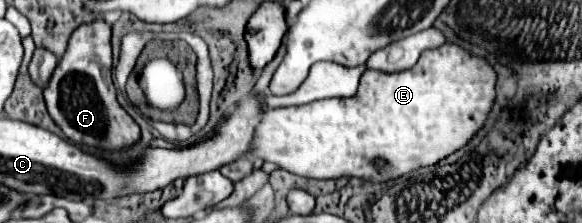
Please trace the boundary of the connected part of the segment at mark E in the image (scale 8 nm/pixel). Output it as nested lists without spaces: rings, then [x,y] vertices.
[[[443,44],[441,48],[435,48],[431,52],[423,52],[423,56],[419,58],[419,64],[415,64],[409,70],[403,72],[395,72],[395,74],[379,74],[379,72],[363,72],[361,76],[361,84],[359,84],[359,96],[355,96],[355,100],[339,100],[339,98],[331,98],[331,100],[319,100],[315,104],[305,104],[305,106],[289,106],[289,108],[275,108],[275,110],[267,110],[263,114],[263,118],[257,122],[255,132],[253,132],[253,140],[251,146],[247,150],[247,158],[251,160],[263,160],[263,162],[273,162],[279,168],[297,174],[297,176],[305,176],[305,178],[341,178],[341,176],[357,176],[369,182],[387,182],[393,178],[399,178],[415,168],[421,166],[429,166],[429,164],[437,164],[441,158],[449,156],[451,152],[459,150],[461,146],[465,146],[473,134],[483,126],[493,98],[495,98],[495,80],[497,74],[495,70],[477,56],[471,56],[469,52],[465,52],[463,48],[455,46],[455,44]]]

